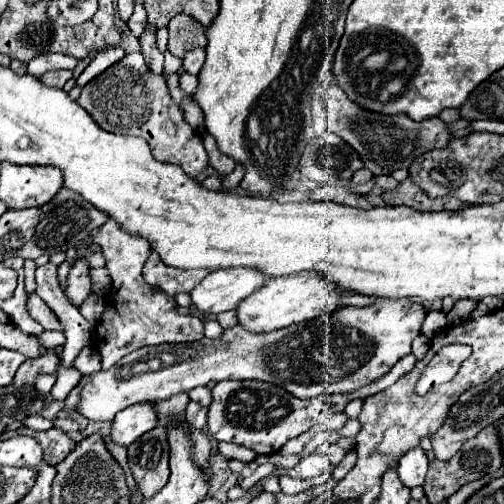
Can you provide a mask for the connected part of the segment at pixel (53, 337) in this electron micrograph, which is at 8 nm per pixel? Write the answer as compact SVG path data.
M45 330L45 332L39 336L39 342L41 342L45 348L53 350L55 346L63 344L63 334L61 334L61 332L47 332L47 330Z

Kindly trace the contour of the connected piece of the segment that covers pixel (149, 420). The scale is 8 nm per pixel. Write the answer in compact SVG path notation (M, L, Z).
M135 404L125 408L115 416L111 428L111 440L119 446L129 446L139 436L157 426L157 416L153 404Z

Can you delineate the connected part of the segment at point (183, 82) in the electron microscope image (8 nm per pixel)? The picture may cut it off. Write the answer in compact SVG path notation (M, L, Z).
M187 72L181 74L181 80L179 80L179 88L187 94L187 96L193 96L195 90L197 90L197 76L191 76Z

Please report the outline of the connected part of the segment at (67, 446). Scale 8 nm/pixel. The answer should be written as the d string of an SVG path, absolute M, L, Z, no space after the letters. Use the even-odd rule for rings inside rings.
M51 428L51 430L45 430L45 432L37 432L37 430L25 430L27 436L35 438L41 448L43 448L43 460L47 464L59 464L67 454L69 450L73 450L75 442L59 428Z

